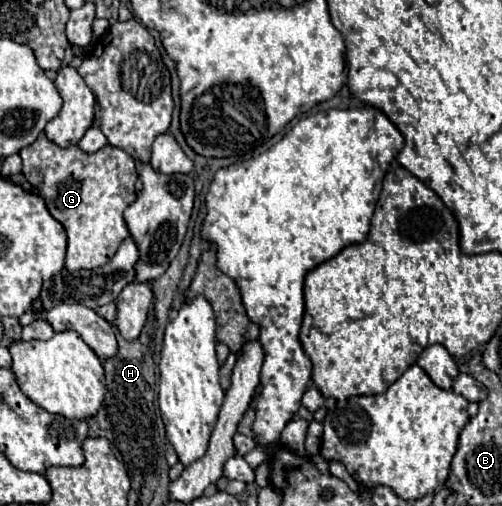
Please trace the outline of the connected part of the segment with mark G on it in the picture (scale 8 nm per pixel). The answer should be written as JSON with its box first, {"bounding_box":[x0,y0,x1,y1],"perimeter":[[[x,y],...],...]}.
{"bounding_box":[19,133,137,271],"perimeter":[[[41,133],[35,143],[23,147],[19,155],[23,159],[25,179],[39,187],[39,195],[45,199],[49,213],[67,231],[65,267],[69,271],[79,271],[105,265],[115,255],[115,249],[129,237],[123,209],[137,199],[133,157],[113,145],[105,145],[91,155],[83,153],[77,145],[59,149],[45,133]]]}

